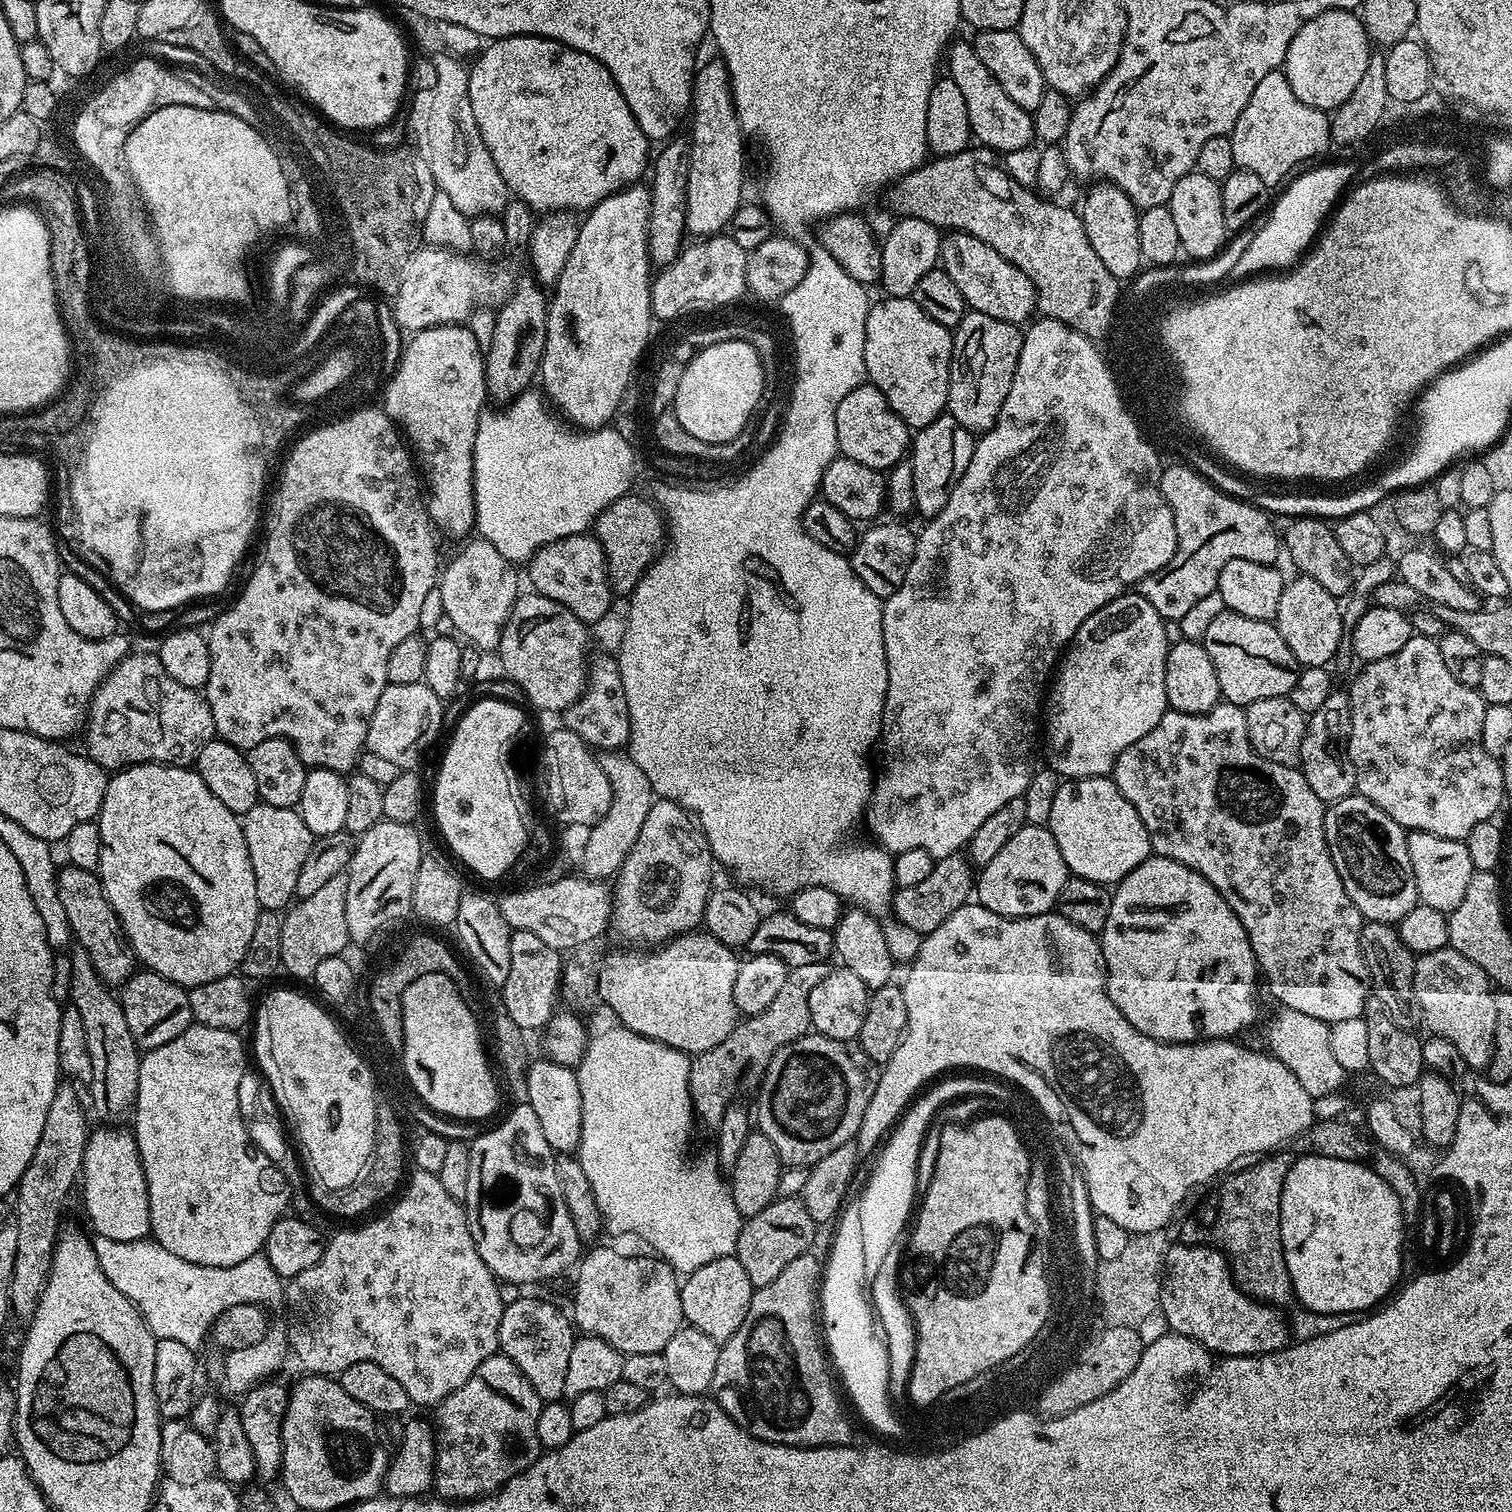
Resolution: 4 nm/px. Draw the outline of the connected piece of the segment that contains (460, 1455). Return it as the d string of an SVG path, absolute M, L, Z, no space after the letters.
M502 1354L486 1358L463 1386L458 1386L454 1394L447 1396L441 1404L435 1405L438 1429L436 1437L436 1478L434 1492L439 1499L449 1502L478 1500L500 1491L506 1482L522 1474L542 1454L538 1442L538 1414L542 1402L534 1394L534 1386L526 1382L522 1370Z

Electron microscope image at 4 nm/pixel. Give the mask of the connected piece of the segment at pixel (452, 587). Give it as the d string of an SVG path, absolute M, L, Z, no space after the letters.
M476 538L466 545L438 578L441 613L450 618L452 629L482 652L495 651L500 644L501 630L508 621L513 602L520 595L518 574L513 563L503 558L494 546Z

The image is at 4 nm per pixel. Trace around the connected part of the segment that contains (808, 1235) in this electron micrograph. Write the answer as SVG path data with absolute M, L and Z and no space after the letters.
M780 1196L772 1200L766 1210L747 1217L740 1226L735 1257L746 1269L753 1289L770 1286L770 1282L774 1282L794 1258L805 1255L813 1247L817 1227L803 1199L795 1196Z

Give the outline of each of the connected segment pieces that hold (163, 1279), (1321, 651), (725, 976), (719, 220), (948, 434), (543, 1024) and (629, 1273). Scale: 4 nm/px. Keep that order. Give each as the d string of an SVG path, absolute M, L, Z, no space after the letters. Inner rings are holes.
M96 1236L96 1253L102 1270L128 1301L139 1310L157 1340L186 1342L186 1346L200 1350L209 1339L212 1324L230 1306L258 1304L269 1306L285 1299L286 1284L270 1266L267 1256L251 1256L238 1266L198 1266L170 1254L155 1239L145 1238L134 1242L114 1242Z
M1303 574L1289 579L1282 590L1282 598L1278 602L1278 614L1275 625L1286 646L1294 654L1297 665L1300 666L1328 666L1335 658L1336 651L1340 648L1340 639L1345 639L1346 629L1342 615L1341 605L1337 597L1331 596L1314 578Z
M693 930L684 933L682 936L675 936L674 939L668 941L667 944L657 947L655 950L624 950L628 952L612 952L608 957L599 961L599 972L597 974L598 990L600 991L600 999L604 1005L617 1016L619 1023L625 1028L629 1028L634 1034L642 1034L651 1040L662 1042L671 1048L677 1048L679 1052L687 1052L695 1054L705 1052L714 1046L718 1046L718 1042L722 1042L722 1038L726 1038L726 1034L730 1034L730 1030L734 1030L734 1026L738 1023L738 1013L736 1003L734 1002L734 978L738 978L738 966L740 960L737 953L733 949L727 948L722 942L718 942L718 938L714 938L707 930Z
M723 59L699 65L692 77L690 151L686 182L686 229L693 237L723 233L731 225L744 196L744 143L740 119L732 97L732 83ZM744 196L744 197L743 197ZM725 227L725 228L724 228Z
M947 414L939 416L911 437L910 463L914 474L914 502L917 513L921 512L924 518L931 518L938 515L946 502L950 502L950 494L954 494L958 478L966 474L966 466L970 466L970 458L975 449L973 433L968 432L954 417Z
M530 930L513 931L510 938L510 974L506 974L502 992L506 1014L514 1018L525 1034L532 1034L539 1028L540 1031L547 1029L561 995L561 953L554 946L546 946L546 942L530 934Z
M596 1248L593 1252L585 1251L575 1269L576 1297L570 1307L575 1327L581 1333L604 1337L624 1356L663 1352L666 1342L670 1342L670 1338L674 1338L674 1334L685 1323L680 1297L681 1281L676 1269L663 1258L647 1255L623 1256L612 1248Z

